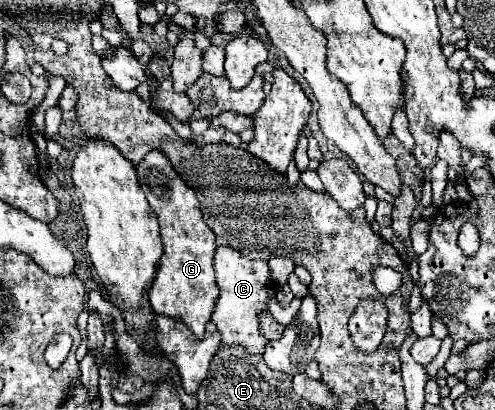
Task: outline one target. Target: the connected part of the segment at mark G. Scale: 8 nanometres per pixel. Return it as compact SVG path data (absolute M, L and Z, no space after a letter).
M152 150L146 158L136 166L140 186L150 202L150 208L156 212L160 222L160 234L164 242L164 254L160 258L160 266L156 278L150 286L148 298L156 314L178 316L186 322L186 326L198 336L204 336L204 326L210 320L214 300L218 296L218 288L214 282L214 232L202 218L200 202L196 192L176 174L172 164L168 162L162 150Z

